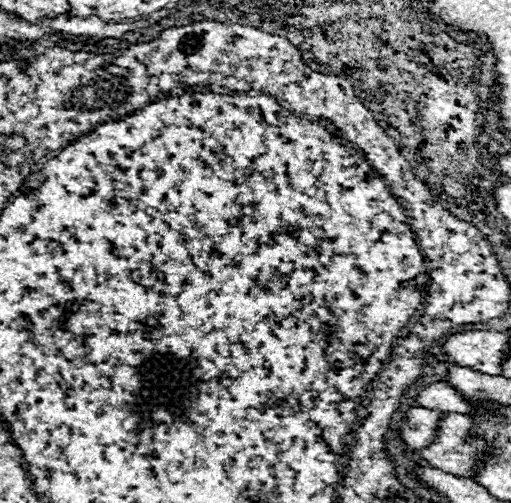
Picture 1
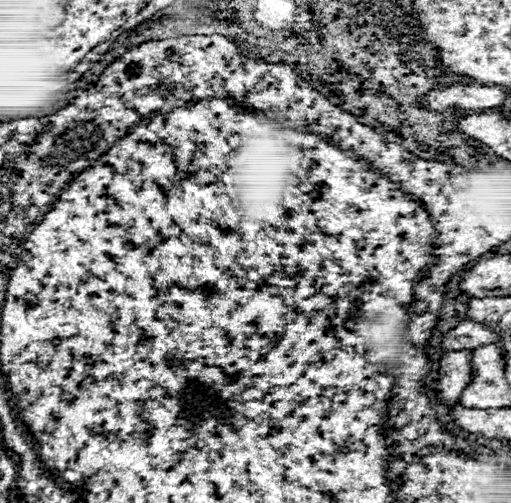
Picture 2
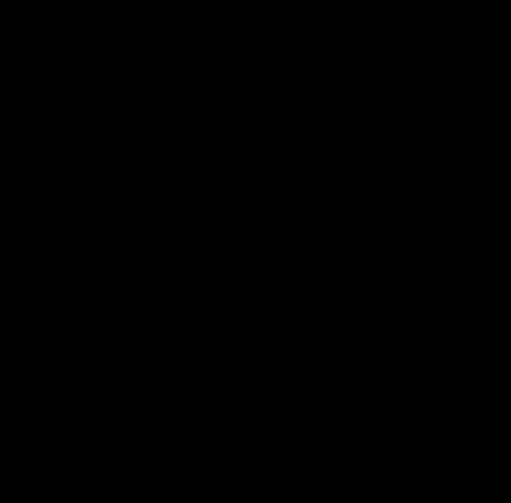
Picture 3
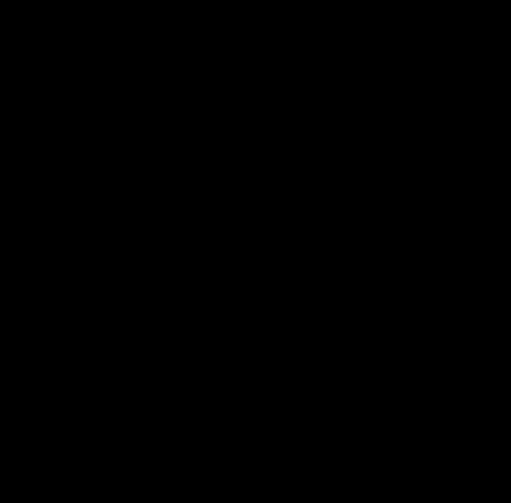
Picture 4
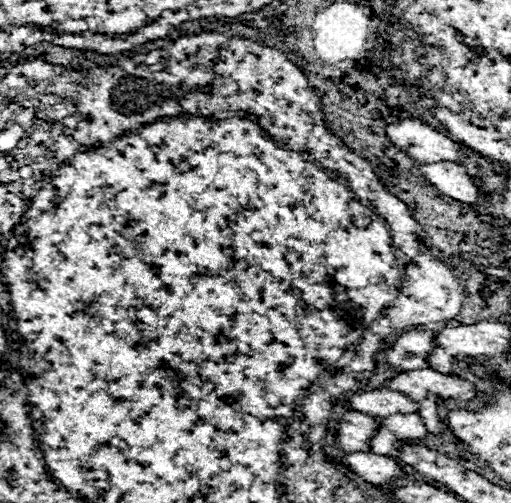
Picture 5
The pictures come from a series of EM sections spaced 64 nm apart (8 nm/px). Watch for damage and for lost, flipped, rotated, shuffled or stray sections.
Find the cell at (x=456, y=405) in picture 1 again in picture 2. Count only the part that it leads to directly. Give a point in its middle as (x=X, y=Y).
(x=467, y=336)

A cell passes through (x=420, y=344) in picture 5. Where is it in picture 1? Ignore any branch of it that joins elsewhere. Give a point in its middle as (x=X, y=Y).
(x=484, y=350)

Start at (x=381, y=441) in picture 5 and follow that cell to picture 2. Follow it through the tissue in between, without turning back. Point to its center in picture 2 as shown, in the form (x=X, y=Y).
(x=488, y=389)

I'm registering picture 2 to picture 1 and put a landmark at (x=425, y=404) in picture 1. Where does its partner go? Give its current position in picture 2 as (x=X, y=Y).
(x=467, y=342)

